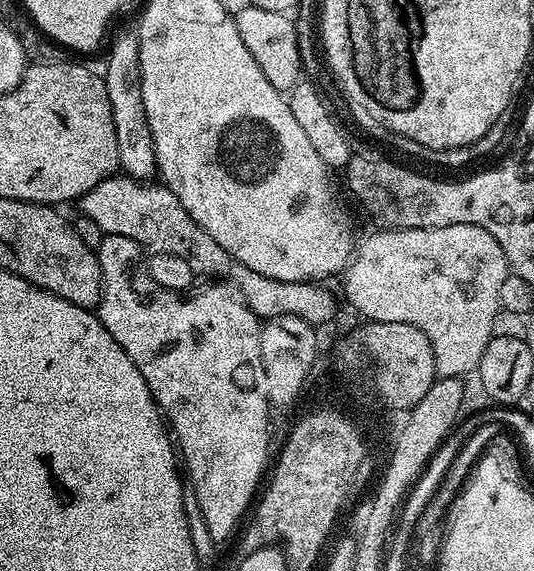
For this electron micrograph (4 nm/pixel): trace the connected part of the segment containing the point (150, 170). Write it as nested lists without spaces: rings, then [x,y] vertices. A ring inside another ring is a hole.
[[[136,30],[121,31],[112,36],[109,60],[105,63],[103,78],[107,89],[107,101],[111,101],[111,117],[115,121],[115,145],[117,165],[133,179],[149,181],[157,175],[157,158],[151,129],[147,125],[147,113],[143,109],[143,81],[139,65],[139,41]]]

